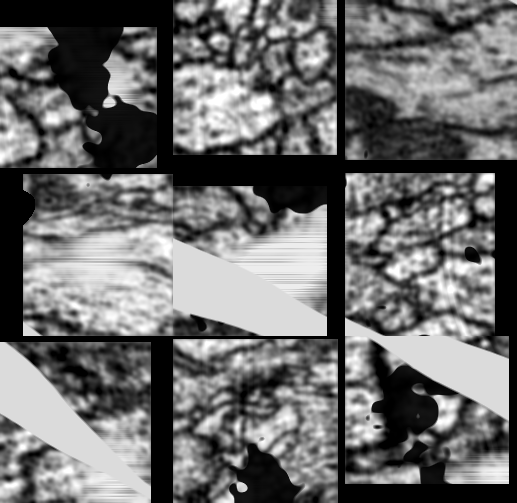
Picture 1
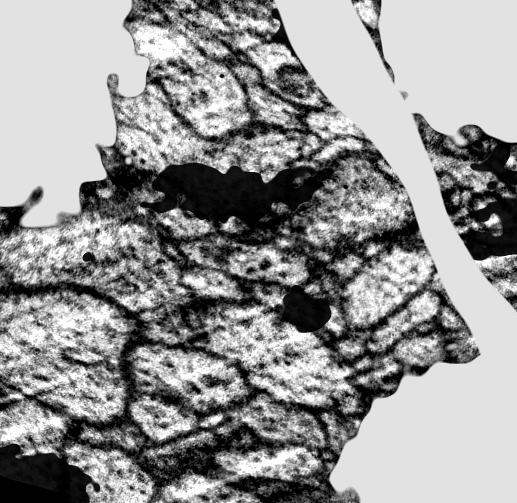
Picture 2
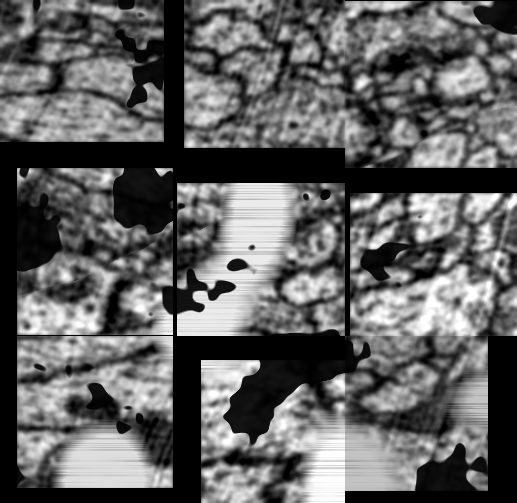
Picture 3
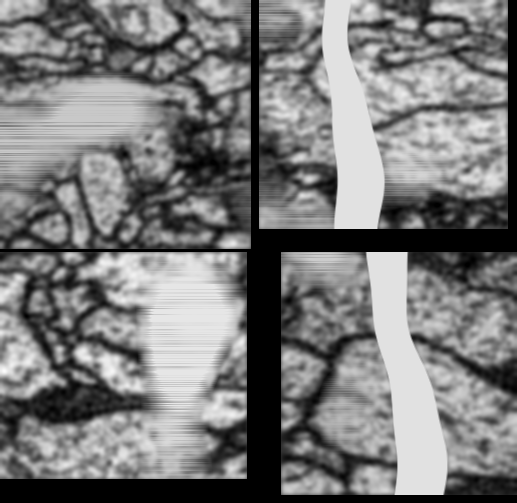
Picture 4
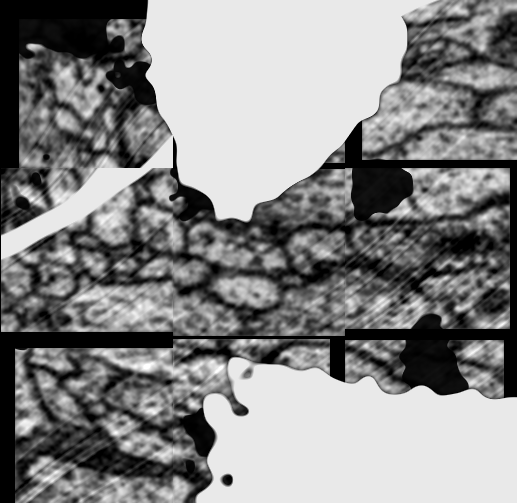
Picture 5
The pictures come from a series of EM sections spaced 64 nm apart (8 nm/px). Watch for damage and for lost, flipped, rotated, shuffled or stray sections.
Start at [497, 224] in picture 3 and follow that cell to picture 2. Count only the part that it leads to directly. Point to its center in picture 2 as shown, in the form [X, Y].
[416, 351]

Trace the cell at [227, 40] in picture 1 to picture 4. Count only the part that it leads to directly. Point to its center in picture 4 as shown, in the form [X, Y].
[129, 230]

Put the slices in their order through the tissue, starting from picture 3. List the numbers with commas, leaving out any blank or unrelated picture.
3, 5, 1, 2, 4

